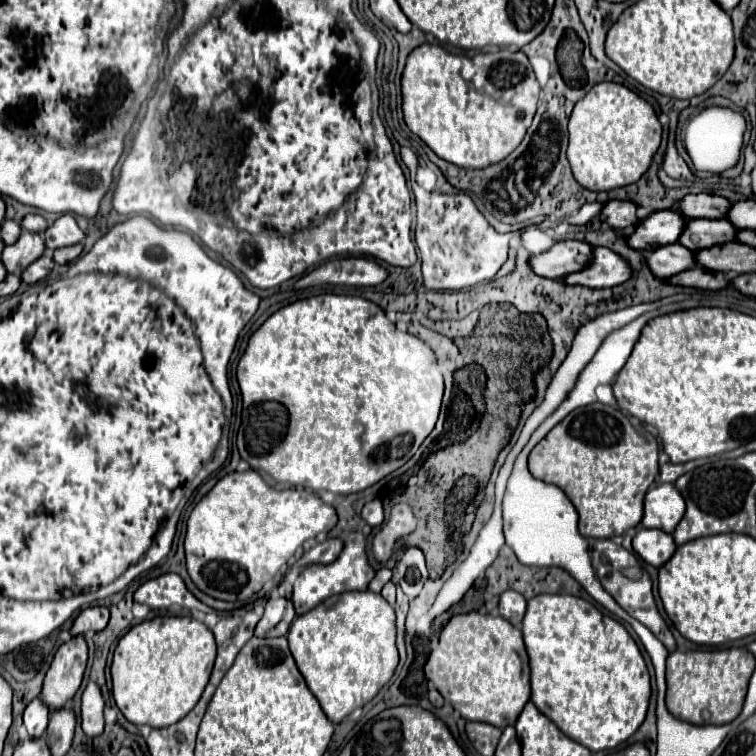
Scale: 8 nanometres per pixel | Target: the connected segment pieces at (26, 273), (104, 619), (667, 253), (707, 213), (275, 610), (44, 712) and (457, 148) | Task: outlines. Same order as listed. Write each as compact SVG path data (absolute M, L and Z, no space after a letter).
M41 256L39 260L35 260L29 268L25 268L23 270L23 274L21 274L21 280L23 282L27 282L27 284L35 284L35 282L39 282L41 278L45 278L49 272L51 272L51 268L53 268L53 258L49 258L49 256Z
M93 606L93 608L85 608L73 622L73 628L71 628L71 636L81 636L89 630L93 632L99 632L107 626L109 622L109 610L103 608L103 606Z
M667 244L663 248L655 248L653 252L649 252L647 262L651 272L661 278L671 278L679 272L685 272L697 266L695 252L691 252L689 248L683 248L683 244Z
M689 194L681 200L681 214L685 218L723 218L727 216L731 202L715 194Z
M269 598L265 606L265 614L255 628L257 638L277 638L287 636L291 622L295 620L295 610L291 600L287 598Z
M33 700L23 712L23 724L29 732L29 738L41 738L45 734L49 722L49 710L41 704L41 700Z
M421 44L407 56L407 64L401 76L401 94L405 124L439 158L459 168L487 168L509 156L525 138L525 132L535 116L539 82L535 80L533 68L521 50L509 52L503 48L493 54L479 52L475 56L459 56L449 54L441 46Z

